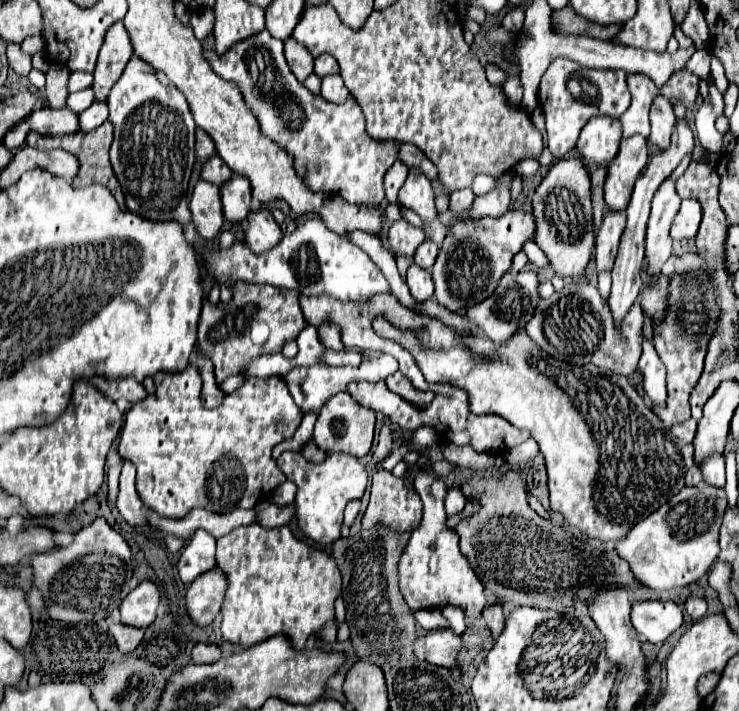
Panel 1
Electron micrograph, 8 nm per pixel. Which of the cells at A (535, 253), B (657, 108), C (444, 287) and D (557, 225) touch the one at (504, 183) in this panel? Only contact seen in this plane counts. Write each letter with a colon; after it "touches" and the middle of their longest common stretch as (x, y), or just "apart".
A: apart
B: apart
C: touches (492, 216)
D: apart

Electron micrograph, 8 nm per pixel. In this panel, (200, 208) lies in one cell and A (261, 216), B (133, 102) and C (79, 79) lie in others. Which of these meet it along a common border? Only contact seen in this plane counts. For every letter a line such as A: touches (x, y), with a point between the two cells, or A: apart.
A: apart
B: touches (189, 211)
C: apart

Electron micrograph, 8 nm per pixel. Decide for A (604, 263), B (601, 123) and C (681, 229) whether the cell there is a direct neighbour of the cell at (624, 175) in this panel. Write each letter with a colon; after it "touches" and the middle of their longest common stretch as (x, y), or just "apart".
A: touches (617, 210)
B: touches (617, 153)
C: apart

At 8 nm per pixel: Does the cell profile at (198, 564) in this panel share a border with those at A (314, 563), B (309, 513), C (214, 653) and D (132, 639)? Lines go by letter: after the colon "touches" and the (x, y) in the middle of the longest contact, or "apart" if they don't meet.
A: touches (215, 552)
B: apart
C: apart
D: apart

